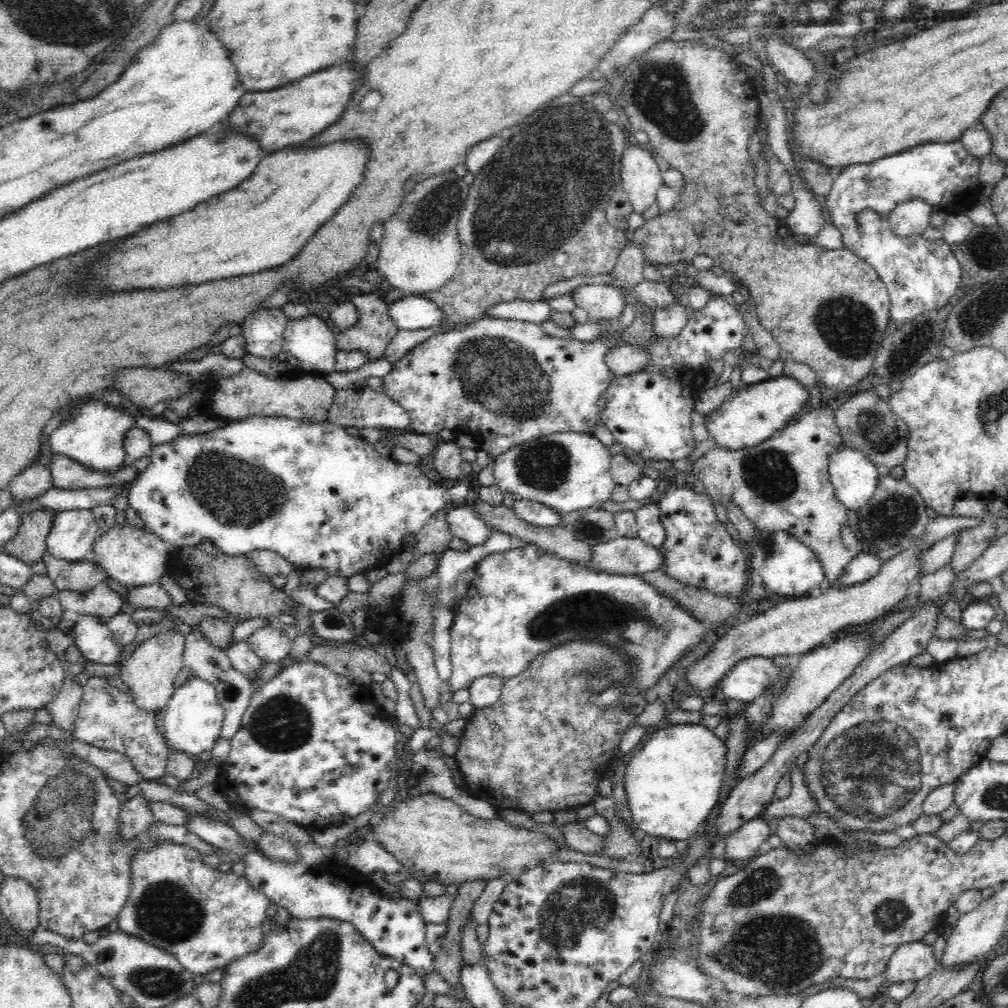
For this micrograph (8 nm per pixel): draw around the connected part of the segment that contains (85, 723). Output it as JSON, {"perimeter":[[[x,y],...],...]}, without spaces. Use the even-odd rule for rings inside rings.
{"perimeter":[[[90,676],[87,684],[83,686],[82,700],[78,716],[74,723],[74,739],[82,740],[102,750],[110,750],[122,754],[132,765],[135,772],[146,781],[167,780],[166,768],[172,754],[172,749],[166,745],[165,737],[159,729],[160,712],[138,708],[133,698],[110,685],[106,677]]]}

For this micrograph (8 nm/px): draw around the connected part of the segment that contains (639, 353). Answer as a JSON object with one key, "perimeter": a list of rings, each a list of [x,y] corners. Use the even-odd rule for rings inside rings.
{"perimeter":[[[626,344],[606,350],[604,356],[604,363],[610,369],[612,378],[642,371],[644,366],[650,365],[648,360],[650,357],[642,349],[634,349],[632,345]]]}

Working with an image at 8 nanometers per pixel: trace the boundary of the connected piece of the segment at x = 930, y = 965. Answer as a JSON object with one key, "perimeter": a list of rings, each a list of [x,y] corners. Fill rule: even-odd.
{"perimeter":[[[922,942],[900,945],[888,958],[880,986],[922,980],[932,974],[940,962],[936,961],[932,947]]]}

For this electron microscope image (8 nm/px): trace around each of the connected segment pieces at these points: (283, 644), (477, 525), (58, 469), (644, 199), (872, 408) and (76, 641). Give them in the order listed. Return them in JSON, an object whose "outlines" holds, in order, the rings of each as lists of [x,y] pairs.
{"outlines":[[[[276,623],[258,628],[248,638],[250,650],[263,662],[280,663],[291,650],[291,642]]],[[[471,501],[464,506],[456,506],[447,510],[448,529],[452,531],[454,538],[464,540],[470,546],[484,544],[494,529],[479,518],[473,509]]],[[[51,452],[50,462],[46,465],[50,469],[52,484],[50,488],[60,490],[81,491],[100,486],[112,486],[116,482],[130,482],[136,478],[136,469],[130,462],[115,473],[100,473],[86,469],[84,465],[67,456]]],[[[630,141],[621,156],[620,186],[630,199],[632,210],[641,215],[657,204],[658,188],[664,183],[662,171],[648,151]]],[[[875,391],[860,393],[842,404],[835,412],[835,421],[840,427],[843,444],[861,450],[877,467],[886,466],[891,469],[906,460],[909,428],[892,412],[890,402],[882,400]]],[[[82,614],[69,628],[72,644],[80,651],[86,661],[113,664],[120,656],[120,647],[114,639],[107,623],[98,616]]]]}

